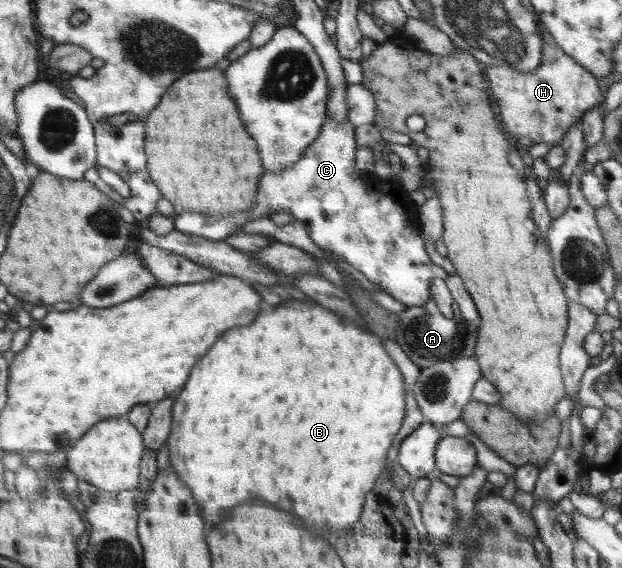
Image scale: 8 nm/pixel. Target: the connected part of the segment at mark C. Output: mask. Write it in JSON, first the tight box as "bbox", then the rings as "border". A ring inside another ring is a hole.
{"bbox":[173,117,449,307],"border":[[[330,117],[324,120],[320,135],[309,145],[304,156],[283,171],[270,171],[260,177],[259,192],[256,203],[248,211],[234,215],[205,215],[196,211],[188,211],[173,216],[174,229],[191,235],[201,235],[213,240],[224,240],[235,233],[245,224],[269,216],[272,212],[289,211],[297,221],[303,222],[313,243],[326,252],[343,259],[358,269],[371,283],[375,283],[406,306],[419,307],[429,300],[429,283],[431,279],[445,279],[449,274],[443,268],[433,264],[425,251],[424,241],[420,236],[421,229],[418,221],[419,206],[410,199],[410,193],[397,180],[381,180],[378,175],[365,175],[369,181],[369,189],[365,183],[357,181],[353,175],[355,163],[355,133],[351,121],[333,121]]]}

